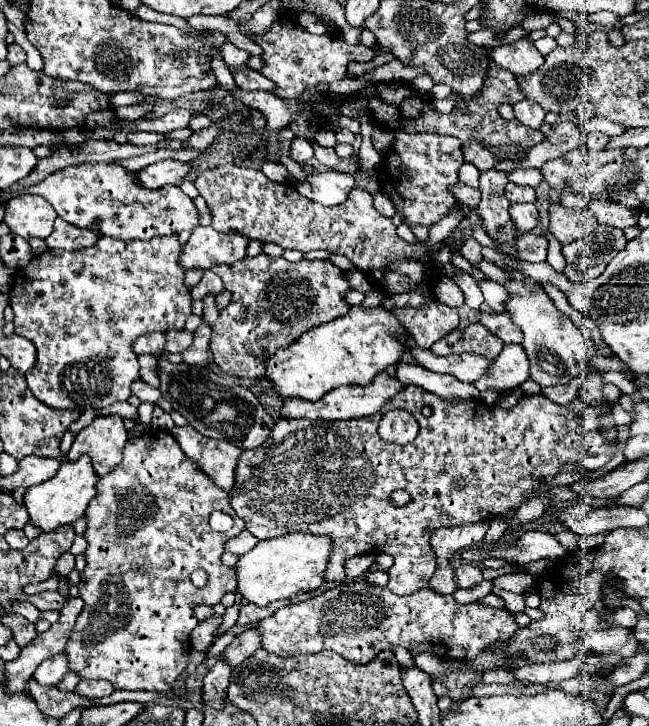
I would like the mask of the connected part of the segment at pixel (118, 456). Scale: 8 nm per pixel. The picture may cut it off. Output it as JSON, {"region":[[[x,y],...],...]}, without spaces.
{"region":[[[120,416],[94,418],[94,422],[74,438],[72,448],[68,450],[68,460],[76,462],[86,454],[92,460],[94,472],[98,476],[104,476],[122,462],[122,448],[126,440],[128,434]]]}

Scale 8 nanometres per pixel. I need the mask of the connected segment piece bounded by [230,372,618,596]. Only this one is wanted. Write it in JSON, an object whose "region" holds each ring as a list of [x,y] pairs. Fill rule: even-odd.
{"region":[[[596,372],[596,374],[590,374],[586,384],[578,390],[576,394],[576,402],[574,404],[568,404],[568,406],[560,406],[556,402],[552,402],[548,396],[544,394],[530,394],[530,396],[522,396],[518,400],[518,404],[510,410],[502,410],[498,406],[486,406],[482,400],[466,400],[466,402],[454,402],[454,404],[448,404],[444,400],[440,400],[438,396],[426,392],[424,388],[420,386],[404,386],[402,392],[396,394],[396,398],[392,398],[380,412],[376,412],[372,418],[358,418],[358,420],[306,420],[306,418],[284,418],[284,420],[278,420],[276,426],[272,428],[272,436],[268,438],[268,442],[264,442],[264,446],[258,446],[256,450],[244,450],[244,454],[240,454],[240,462],[236,466],[236,486],[232,488],[232,494],[230,494],[230,506],[234,508],[234,512],[246,522],[246,530],[256,536],[258,540],[270,540],[270,538],[278,538],[278,536],[284,536],[284,534],[292,534],[292,532],[306,532],[306,534],[320,534],[320,536],[328,536],[332,538],[332,554],[328,558],[328,568],[326,568],[326,574],[324,574],[324,580],[326,582],[340,582],[344,580],[344,564],[348,558],[352,558],[354,554],[390,554],[394,558],[394,566],[388,570],[388,576],[390,576],[390,582],[388,582],[388,588],[400,596],[404,594],[412,594],[420,588],[428,588],[428,582],[436,570],[436,554],[430,546],[430,534],[440,528],[440,526],[460,526],[460,524],[470,524],[470,522],[480,522],[480,520],[490,520],[492,516],[502,516],[506,510],[510,508],[520,508],[524,502],[528,502],[530,498],[534,498],[536,494],[546,494],[550,488],[546,488],[544,480],[548,476],[554,476],[560,472],[560,466],[564,462],[579,462],[576,464],[582,464],[588,470],[597,470],[607,464],[613,458],[613,452],[616,452],[616,444],[618,440],[608,440],[602,436],[602,422],[600,422],[600,416],[602,416],[602,404],[606,400],[604,392],[604,380],[602,380],[602,374]],[[424,406],[430,406],[432,408],[432,416],[426,418],[422,416],[422,408]],[[394,408],[404,408],[408,410],[416,420],[418,420],[418,426],[420,426],[420,432],[418,436],[406,444],[406,446],[398,446],[398,444],[390,444],[386,440],[382,440],[378,436],[378,422],[380,418],[388,412],[388,410],[394,410]],[[394,490],[406,490],[410,494],[410,502],[402,508],[396,508],[392,506],[390,502],[390,494]]]}

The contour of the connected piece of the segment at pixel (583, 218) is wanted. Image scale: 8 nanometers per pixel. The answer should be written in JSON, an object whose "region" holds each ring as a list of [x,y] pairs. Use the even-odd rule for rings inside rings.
{"region":[[[560,204],[550,206],[550,232],[558,238],[560,244],[570,244],[574,240],[590,236],[594,224],[596,218],[588,212],[562,208]]]}

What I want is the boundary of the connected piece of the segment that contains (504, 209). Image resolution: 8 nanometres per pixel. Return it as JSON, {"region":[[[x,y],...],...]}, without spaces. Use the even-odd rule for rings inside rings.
{"region":[[[494,168],[480,174],[480,202],[474,208],[474,214],[482,220],[482,228],[486,234],[496,242],[496,250],[502,252],[508,258],[514,258],[518,262],[520,256],[516,252],[516,240],[518,232],[510,218],[510,202],[504,198],[504,188],[508,184],[506,172],[496,172]]]}

